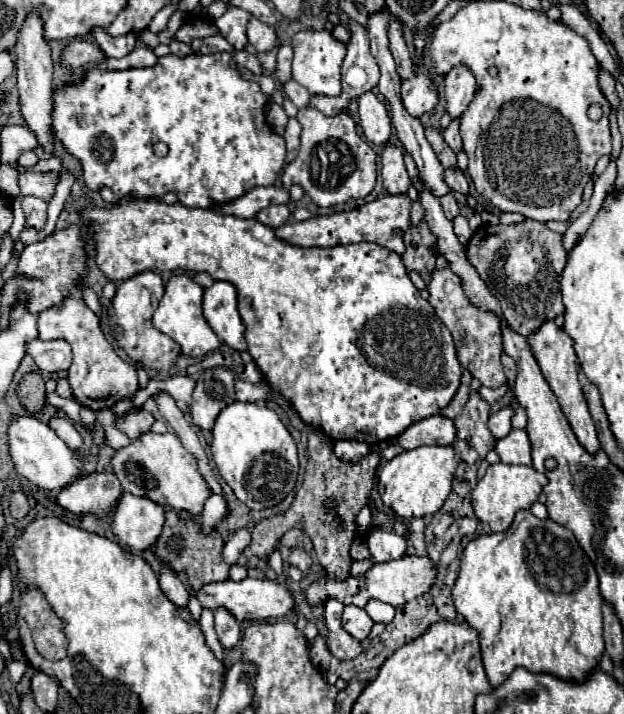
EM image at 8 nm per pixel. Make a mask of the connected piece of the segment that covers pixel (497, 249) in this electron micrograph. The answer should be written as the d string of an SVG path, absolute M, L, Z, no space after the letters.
M526 219L516 225L482 225L466 245L466 257L498 299L502 315L514 333L530 335L544 321L562 313L558 279L566 265L566 249L562 235L550 231L544 223Z

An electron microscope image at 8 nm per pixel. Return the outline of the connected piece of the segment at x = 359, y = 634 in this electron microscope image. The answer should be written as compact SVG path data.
M348 605L344 607L344 615L342 615L342 627L352 635L356 637L358 641L364 641L372 629L374 621L368 617L368 613L360 607L354 607L354 605Z

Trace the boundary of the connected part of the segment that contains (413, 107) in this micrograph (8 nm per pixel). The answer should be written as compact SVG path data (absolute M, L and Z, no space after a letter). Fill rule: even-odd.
M414 67L414 71L416 71L414 79L402 81L402 101L412 117L420 117L434 109L434 105L438 103L438 93L436 87L432 85L426 67Z

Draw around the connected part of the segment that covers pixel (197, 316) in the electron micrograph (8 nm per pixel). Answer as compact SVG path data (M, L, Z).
M176 275L166 283L166 293L154 311L154 327L174 339L180 345L180 351L184 357L206 357L214 353L222 343L218 335L210 329L202 315L202 293L204 289L196 285L188 275Z

